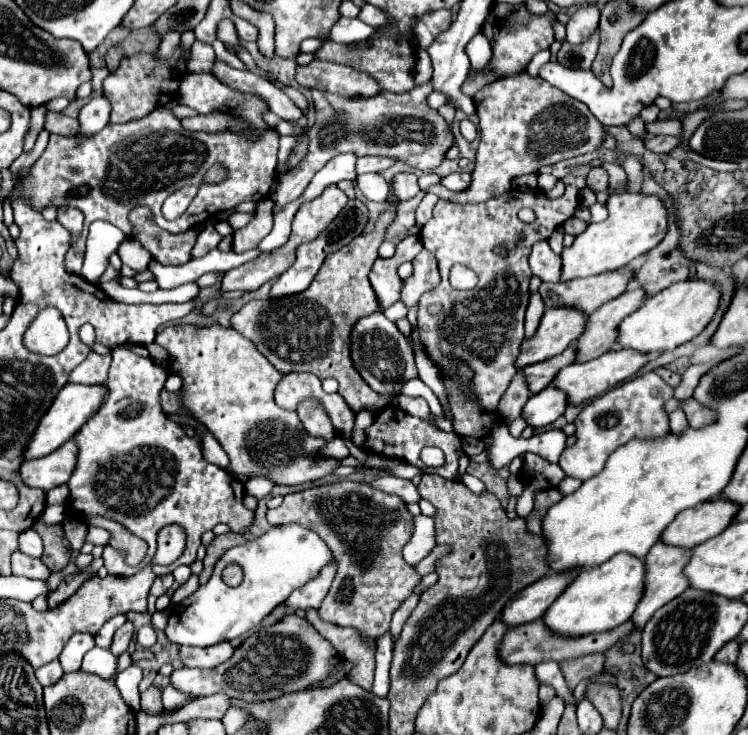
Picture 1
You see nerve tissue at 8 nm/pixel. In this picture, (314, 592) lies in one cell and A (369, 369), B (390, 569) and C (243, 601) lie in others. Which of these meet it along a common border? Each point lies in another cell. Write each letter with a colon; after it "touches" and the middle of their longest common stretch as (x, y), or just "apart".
A: apart
B: touches (331, 582)
C: touches (309, 580)

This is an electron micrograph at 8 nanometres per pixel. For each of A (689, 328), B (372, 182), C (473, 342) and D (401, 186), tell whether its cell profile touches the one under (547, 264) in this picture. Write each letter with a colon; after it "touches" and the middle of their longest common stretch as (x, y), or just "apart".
A: apart
B: apart
C: touches (529, 254)
D: apart

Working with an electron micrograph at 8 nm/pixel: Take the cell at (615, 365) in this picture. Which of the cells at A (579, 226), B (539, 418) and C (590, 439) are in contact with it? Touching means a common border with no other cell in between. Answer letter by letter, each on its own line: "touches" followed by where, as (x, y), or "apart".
A: apart
B: touches (561, 391)
C: touches (609, 389)

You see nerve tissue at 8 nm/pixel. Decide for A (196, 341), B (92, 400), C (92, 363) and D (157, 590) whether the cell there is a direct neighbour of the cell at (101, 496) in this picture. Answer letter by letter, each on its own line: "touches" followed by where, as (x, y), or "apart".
A: touches (234, 476)
B: touches (87, 420)
C: touches (108, 369)
D: touches (165, 574)

